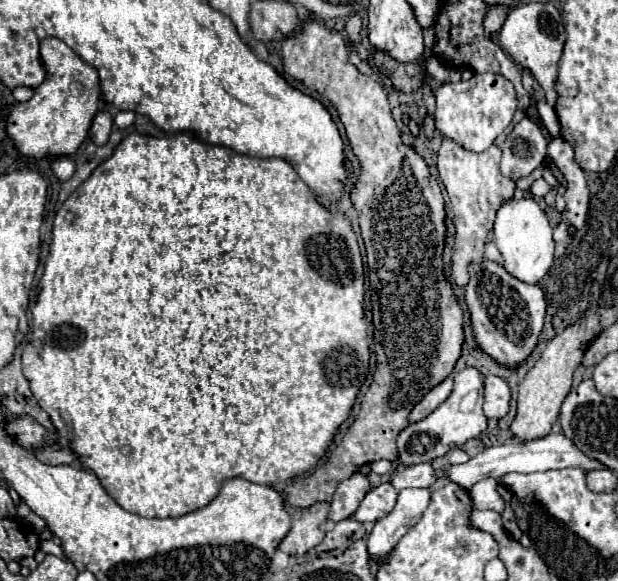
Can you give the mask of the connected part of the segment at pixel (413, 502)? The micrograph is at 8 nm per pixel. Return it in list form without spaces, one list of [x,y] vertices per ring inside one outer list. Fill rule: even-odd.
[[[407,488],[399,490],[397,504],[395,508],[381,520],[375,522],[369,540],[367,540],[367,550],[369,558],[377,564],[383,564],[401,536],[421,520],[425,508],[429,506],[431,492],[425,488]]]

